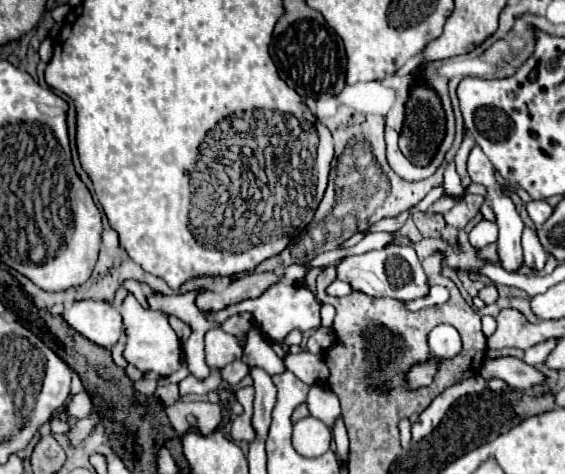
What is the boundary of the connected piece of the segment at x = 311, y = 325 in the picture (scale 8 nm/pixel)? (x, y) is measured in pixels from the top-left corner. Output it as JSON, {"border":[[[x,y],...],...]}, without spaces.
{"border":[[[277,283],[273,287],[269,287],[259,299],[247,299],[239,305],[231,305],[219,313],[205,313],[207,319],[215,319],[217,323],[223,323],[227,317],[235,315],[235,313],[253,313],[255,315],[255,325],[259,325],[259,331],[271,335],[271,337],[285,337],[289,331],[299,329],[299,331],[313,331],[321,325],[321,317],[319,317],[319,305],[313,297],[313,293],[309,291],[307,285],[303,285],[301,289],[293,289],[287,283]]]}

